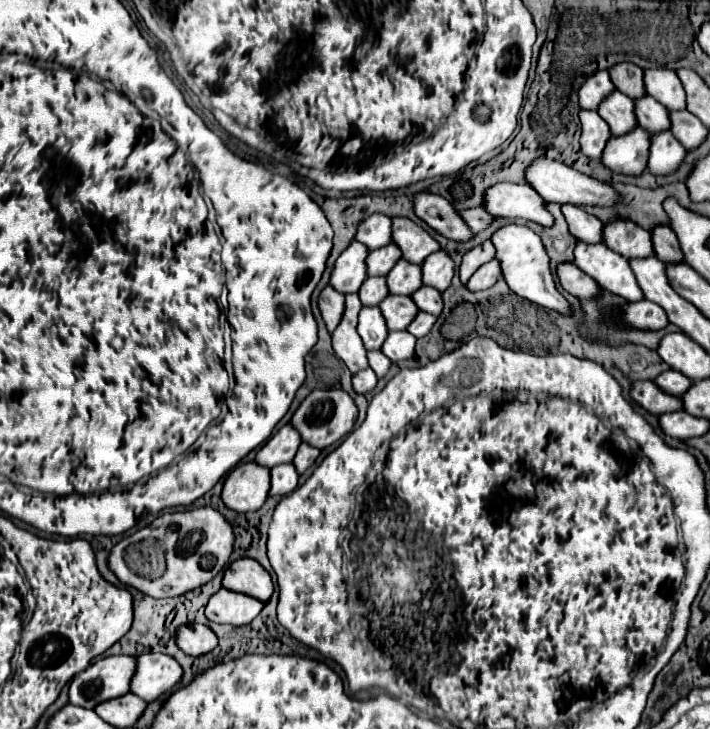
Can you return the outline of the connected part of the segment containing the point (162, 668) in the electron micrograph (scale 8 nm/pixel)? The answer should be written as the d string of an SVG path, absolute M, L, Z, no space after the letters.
M146 653L138 657L138 673L134 673L132 693L144 701L156 701L160 695L176 687L182 679L182 665L164 653Z

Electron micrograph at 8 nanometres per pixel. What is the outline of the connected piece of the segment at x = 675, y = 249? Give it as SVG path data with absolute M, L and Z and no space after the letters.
M656 227L652 231L652 241L654 241L654 251L660 261L668 265L676 265L684 261L684 253L680 249L678 237L670 227Z

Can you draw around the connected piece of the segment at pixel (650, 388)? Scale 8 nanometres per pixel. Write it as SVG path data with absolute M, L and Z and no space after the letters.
M638 381L638 383L634 383L632 399L636 403L640 403L646 411L654 413L654 415L682 411L682 405L684 405L682 397L664 393L658 385L654 385L654 381Z

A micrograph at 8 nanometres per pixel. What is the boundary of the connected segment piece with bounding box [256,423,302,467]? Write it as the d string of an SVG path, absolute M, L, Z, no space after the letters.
M288 423L288 425L284 425L276 435L272 435L272 437L268 439L268 443L258 451L256 459L258 459L260 465L274 467L274 465L292 461L300 445L302 445L300 433Z

